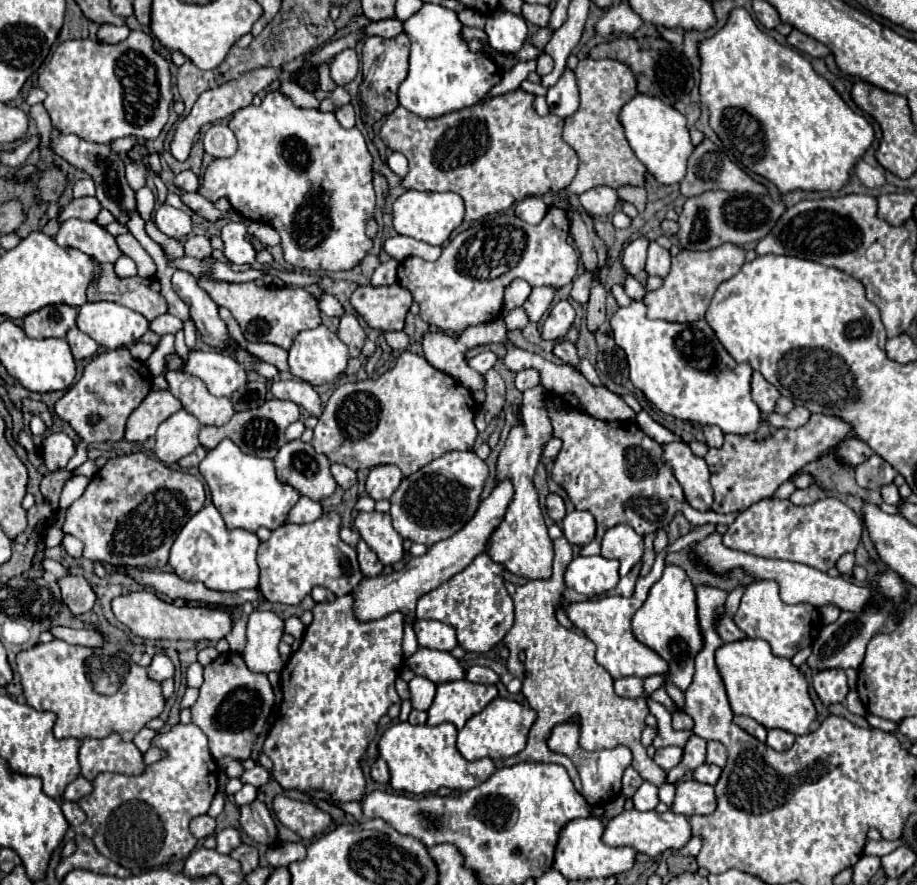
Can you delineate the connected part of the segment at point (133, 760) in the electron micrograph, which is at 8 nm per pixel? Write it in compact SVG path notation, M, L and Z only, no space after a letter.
M110 734L102 740L86 738L80 746L80 768L86 780L94 780L102 772L118 772L126 776L144 774L144 754L134 742L124 742L120 734Z

